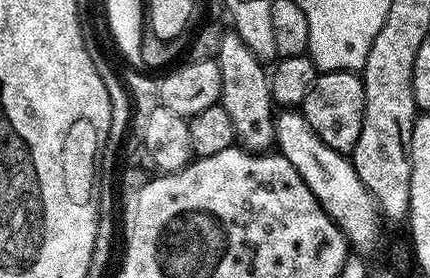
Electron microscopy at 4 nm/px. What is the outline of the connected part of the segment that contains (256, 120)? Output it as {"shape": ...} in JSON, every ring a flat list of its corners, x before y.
{"shape":[[231,29,221,34,215,61,222,73,219,104,226,109,226,113,230,113,230,121,234,121,236,143,246,151,267,152,276,141,277,112,274,110,265,64,250,53,246,41,242,41,242,37]]}

